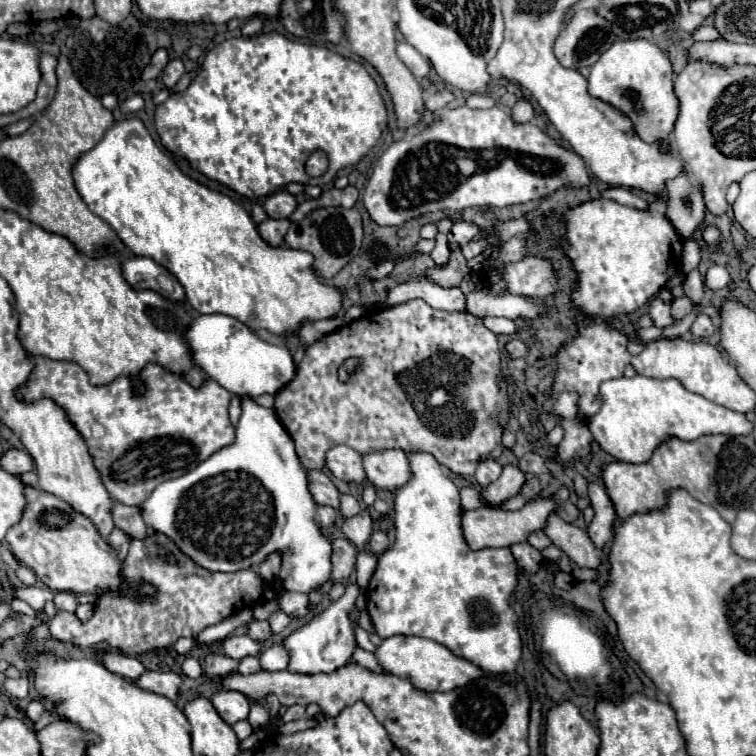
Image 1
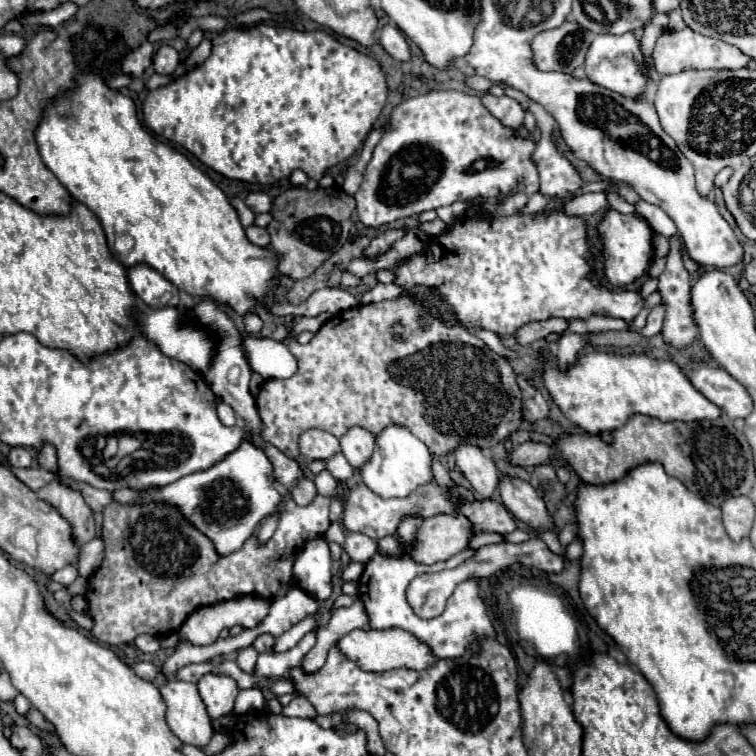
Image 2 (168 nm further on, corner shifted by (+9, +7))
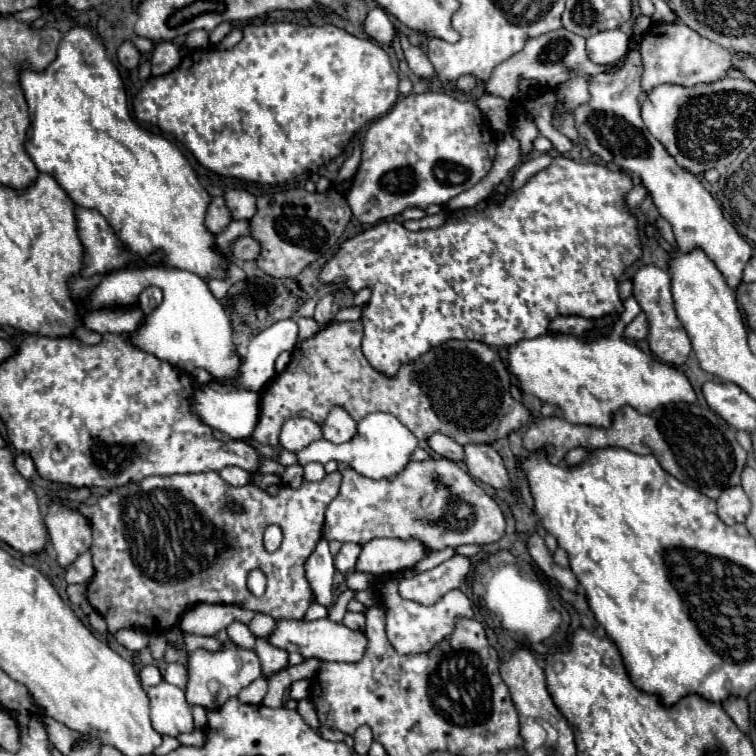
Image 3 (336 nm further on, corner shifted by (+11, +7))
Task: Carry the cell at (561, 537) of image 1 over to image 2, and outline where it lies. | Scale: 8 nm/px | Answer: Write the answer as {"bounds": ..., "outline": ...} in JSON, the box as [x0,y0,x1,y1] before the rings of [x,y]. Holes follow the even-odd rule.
{"bounds":[498,476,554,530],"outline":[[[504,476],[498,484],[500,496],[504,506],[522,522],[526,522],[532,530],[552,530],[554,522],[552,516],[546,512],[546,506],[542,498],[536,494],[536,490],[512,476]]]}

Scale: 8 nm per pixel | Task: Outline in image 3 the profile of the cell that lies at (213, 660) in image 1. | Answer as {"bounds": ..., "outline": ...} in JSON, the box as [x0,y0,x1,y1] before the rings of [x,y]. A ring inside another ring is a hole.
{"bounds":[148,680,194,736],"outline":[[[162,680],[158,686],[148,690],[152,708],[152,726],[160,734],[178,736],[194,732],[192,706],[186,702],[184,690]]]}

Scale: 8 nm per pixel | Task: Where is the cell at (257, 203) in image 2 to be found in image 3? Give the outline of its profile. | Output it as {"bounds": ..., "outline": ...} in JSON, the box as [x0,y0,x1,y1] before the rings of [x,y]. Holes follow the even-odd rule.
{"bounds":[226,190,256,220],"outline":[[[226,190],[226,204],[234,220],[250,220],[256,214],[256,196],[246,190]]]}

